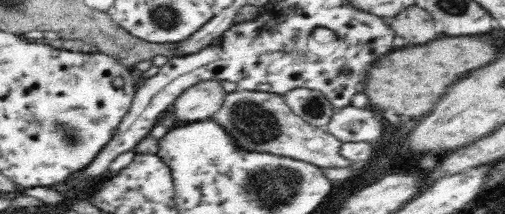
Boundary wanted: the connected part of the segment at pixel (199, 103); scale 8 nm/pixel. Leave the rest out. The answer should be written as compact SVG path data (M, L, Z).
M202 80L182 92L173 103L179 123L212 119L222 108L227 92L220 80Z

